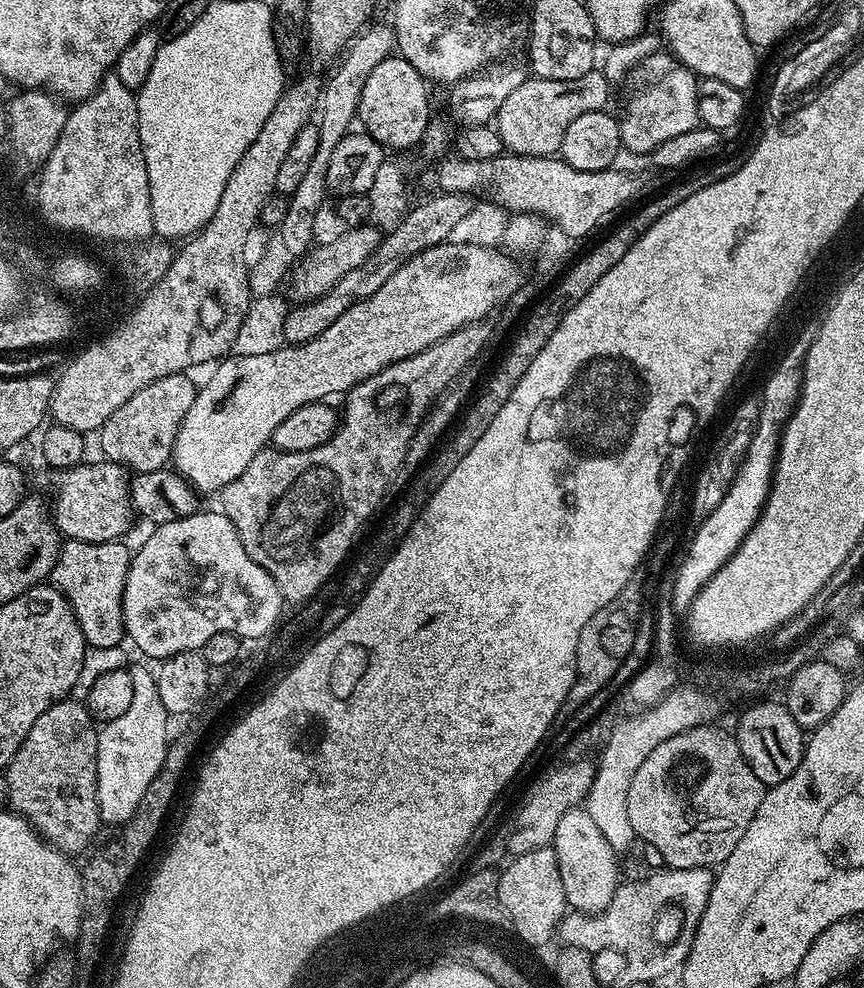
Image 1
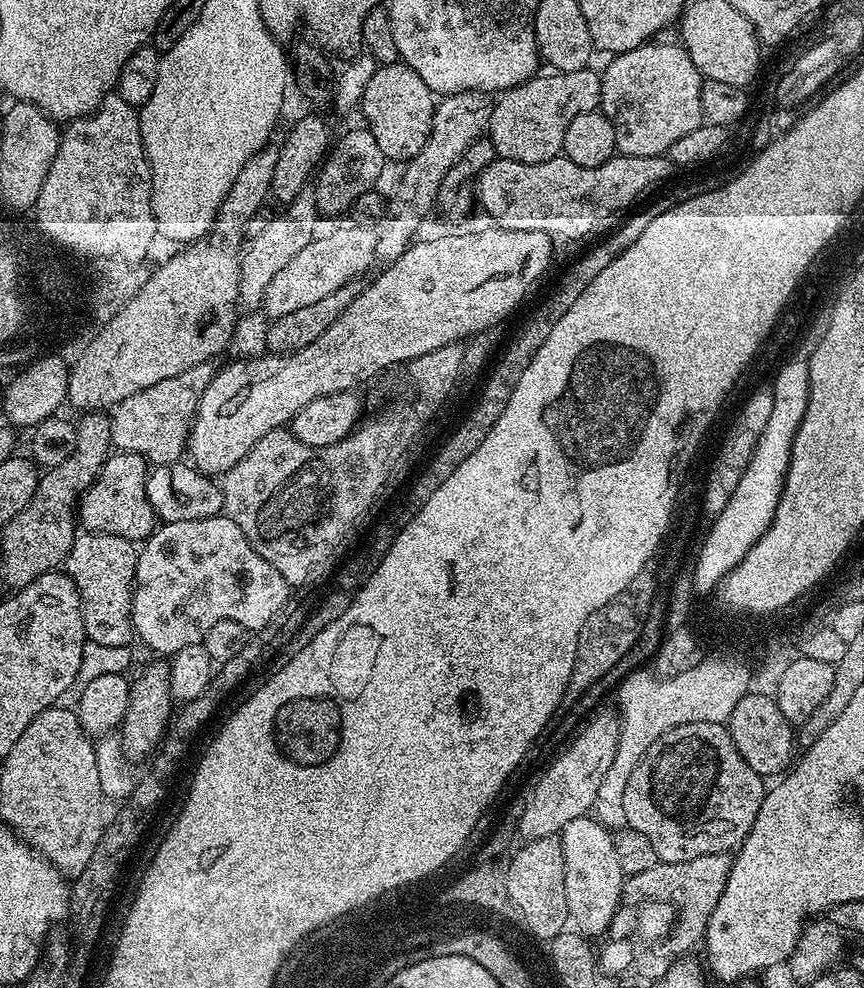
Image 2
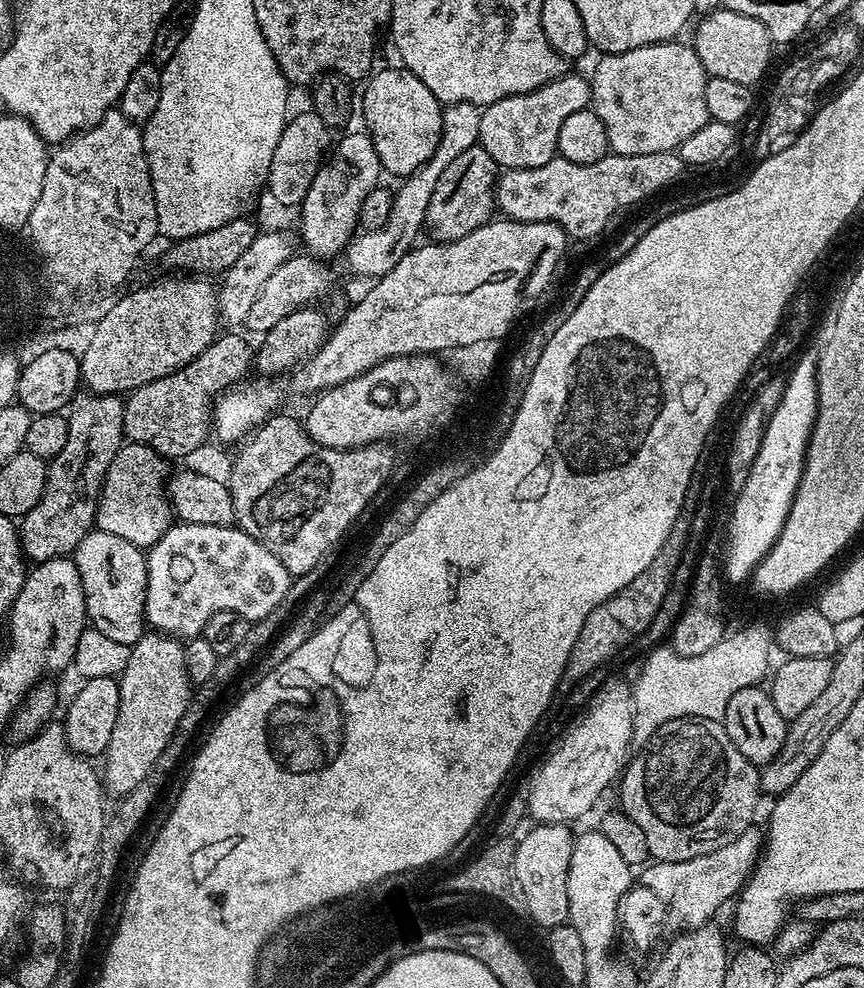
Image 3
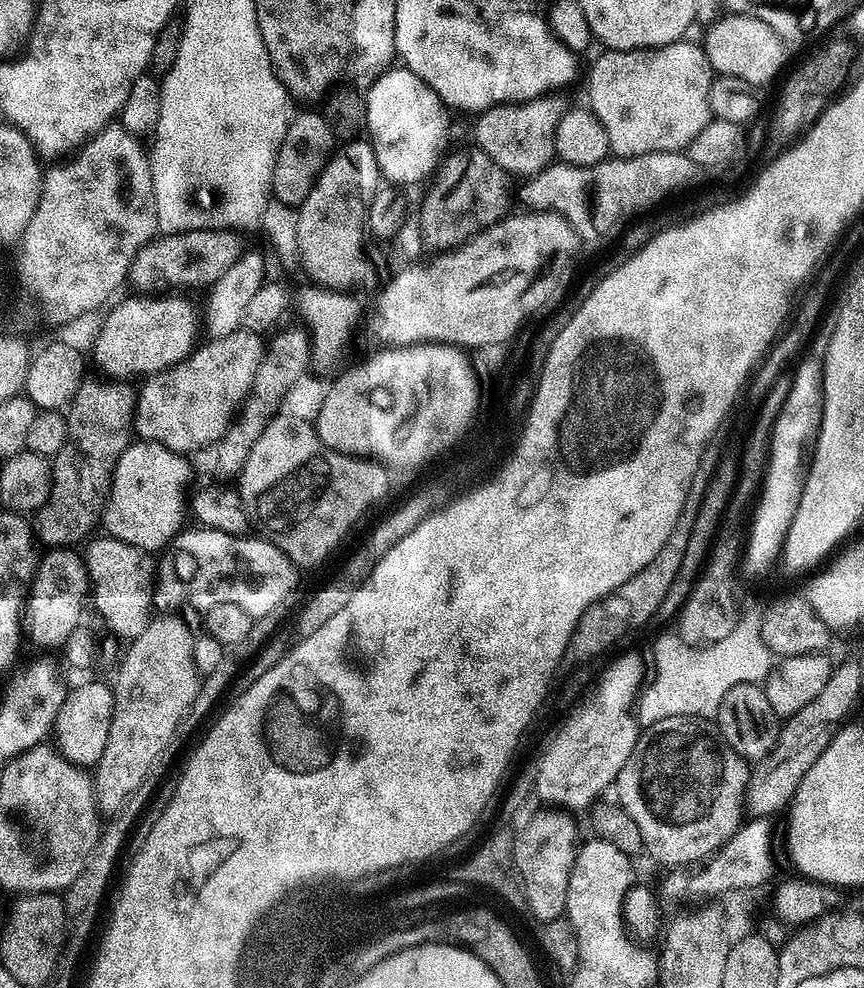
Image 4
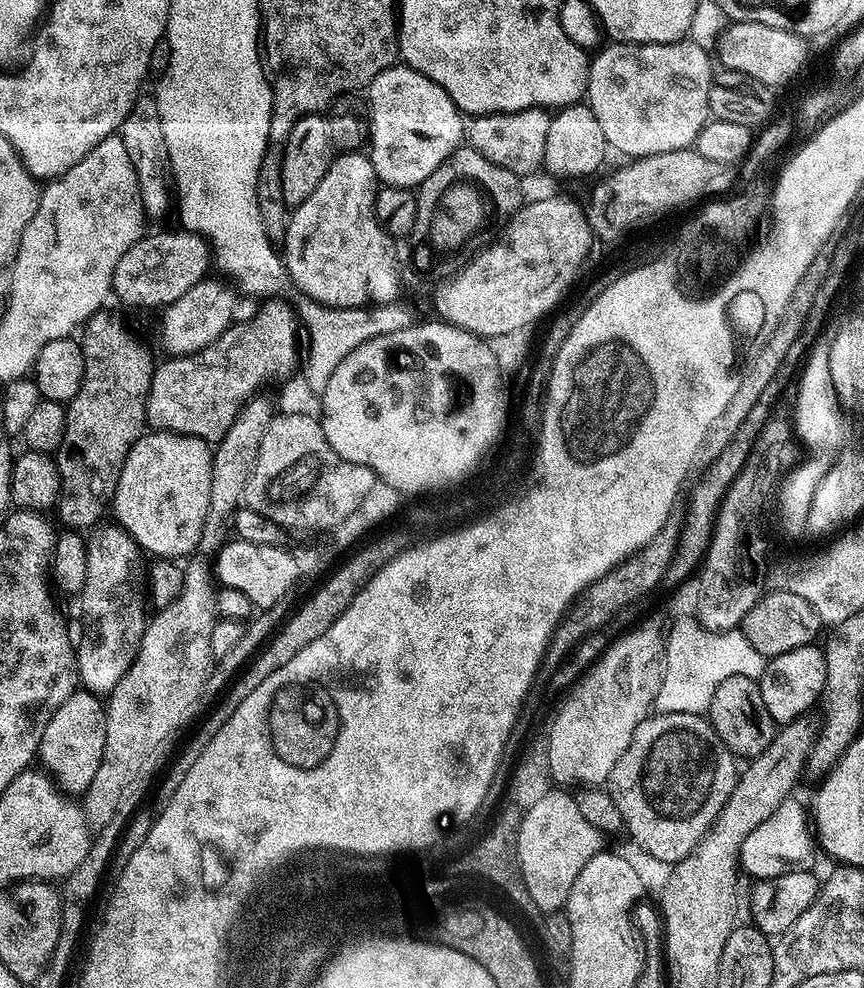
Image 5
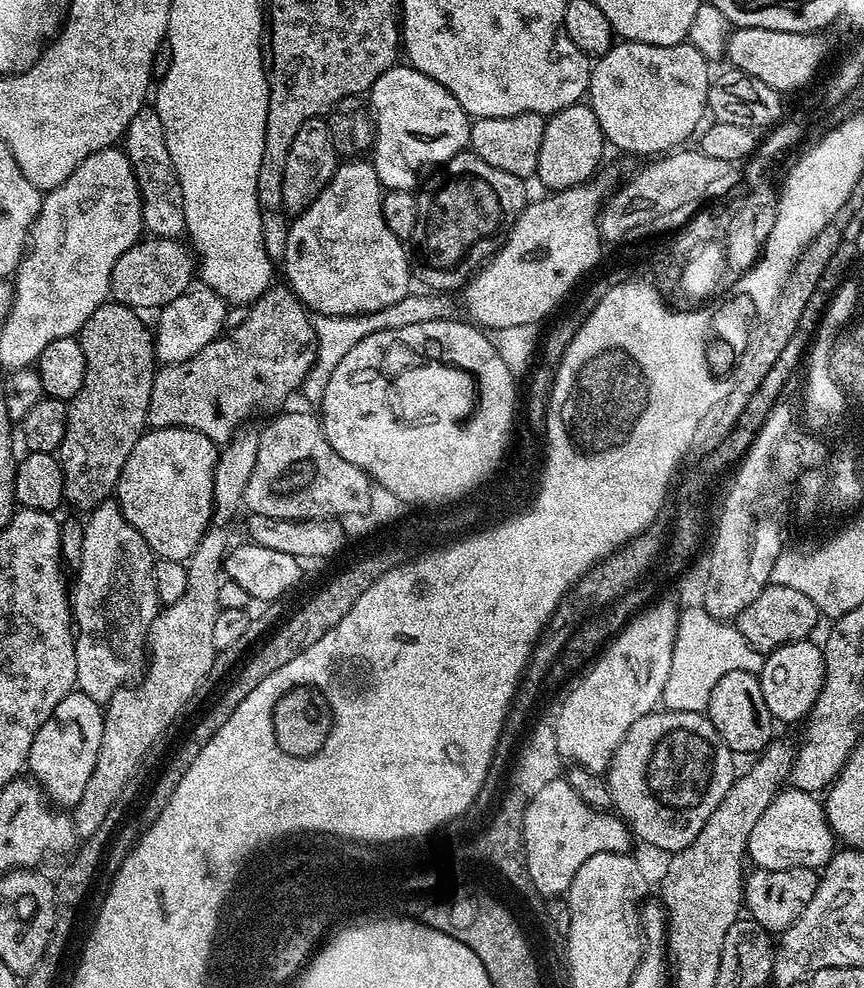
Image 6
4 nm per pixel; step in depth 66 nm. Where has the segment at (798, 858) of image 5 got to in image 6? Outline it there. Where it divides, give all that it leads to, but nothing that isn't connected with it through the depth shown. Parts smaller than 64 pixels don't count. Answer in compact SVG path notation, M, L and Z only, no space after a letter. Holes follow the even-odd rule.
M788 786L776 793L766 814L758 818L758 826L750 830L746 856L751 863L753 860L756 868L766 870L820 870L832 859L832 844L834 845L834 833L828 824L823 803L811 792L800 792L797 788Z

